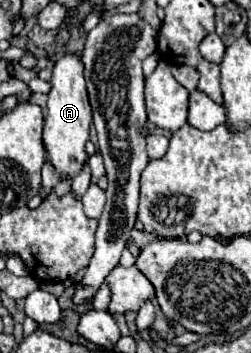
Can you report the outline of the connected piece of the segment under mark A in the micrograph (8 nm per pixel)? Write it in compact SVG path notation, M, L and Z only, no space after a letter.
M64 54L58 58L54 64L54 74L50 80L50 94L48 94L48 114L44 122L44 146L46 146L46 156L60 172L64 178L74 178L82 162L88 160L88 154L84 152L84 144L88 140L88 130L92 124L92 110L88 102L88 92L86 92L86 82L84 82L84 64L80 56L76 54Z

